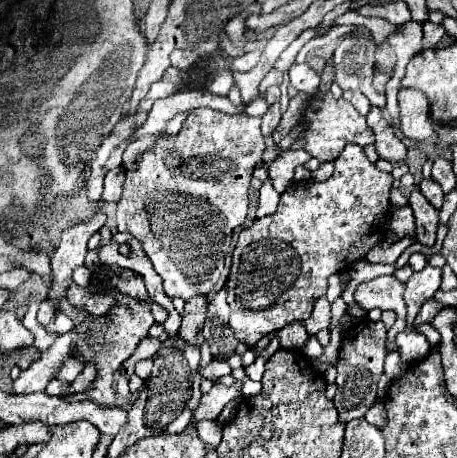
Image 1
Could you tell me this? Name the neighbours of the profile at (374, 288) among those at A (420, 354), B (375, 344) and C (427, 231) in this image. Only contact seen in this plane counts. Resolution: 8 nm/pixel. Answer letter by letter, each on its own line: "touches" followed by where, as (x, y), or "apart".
A: touches (395, 337)
B: touches (386, 339)
C: apart

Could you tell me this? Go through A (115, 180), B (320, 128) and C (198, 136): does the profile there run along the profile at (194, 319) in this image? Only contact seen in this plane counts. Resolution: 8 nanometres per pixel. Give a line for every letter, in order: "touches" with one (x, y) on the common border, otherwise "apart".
A: apart
B: apart
C: touches (198, 294)

